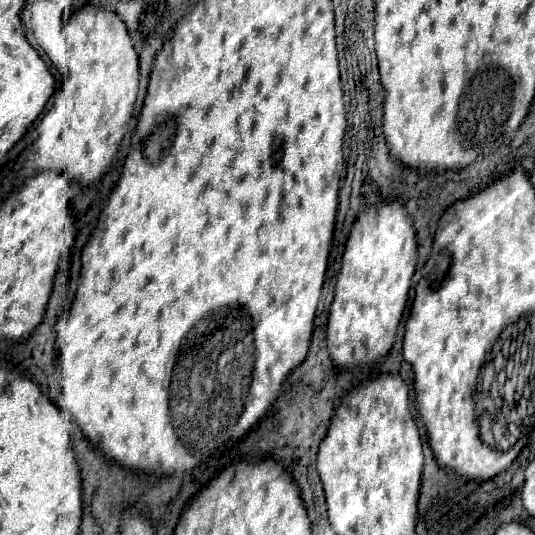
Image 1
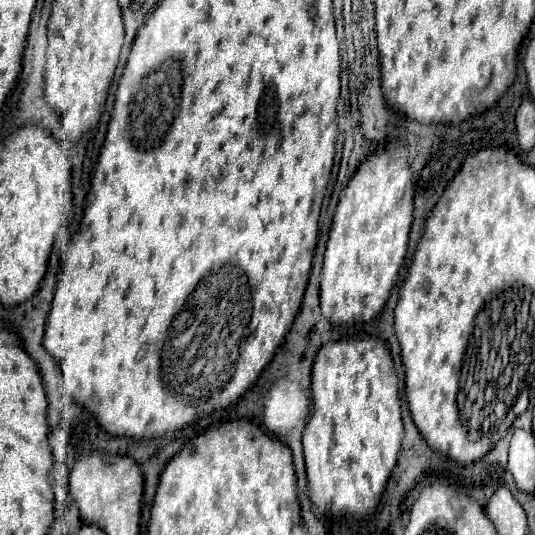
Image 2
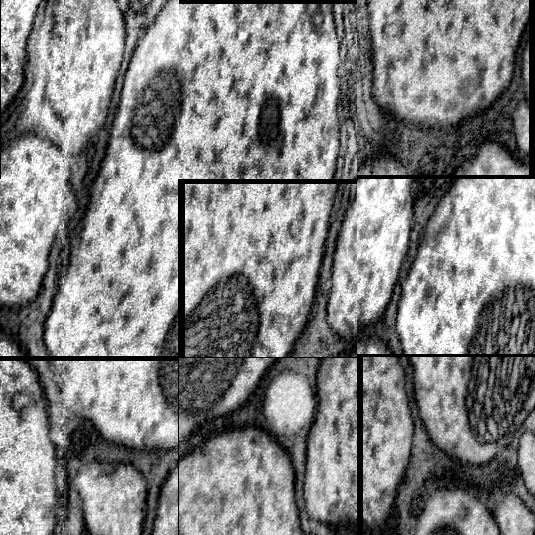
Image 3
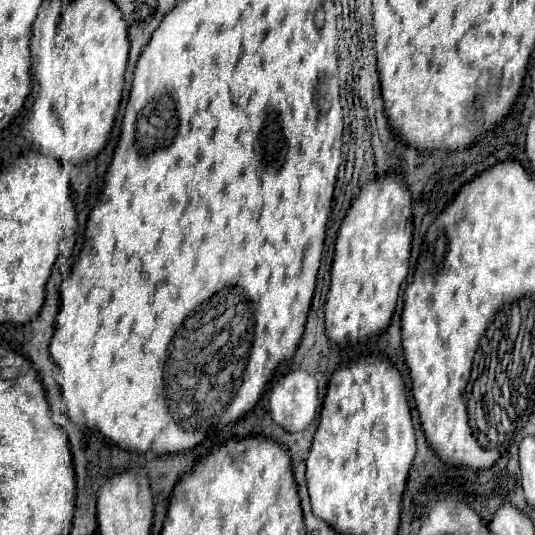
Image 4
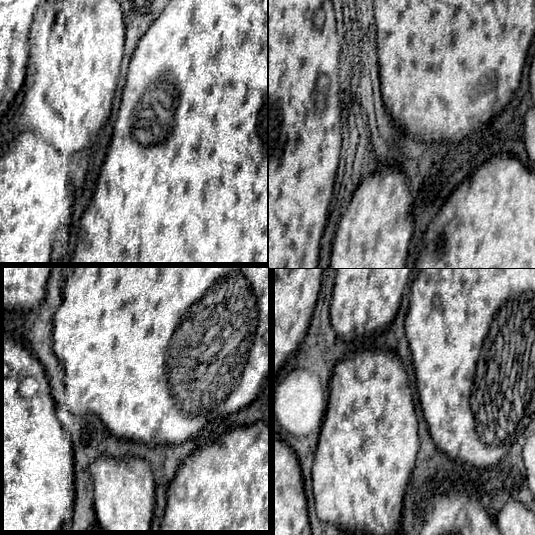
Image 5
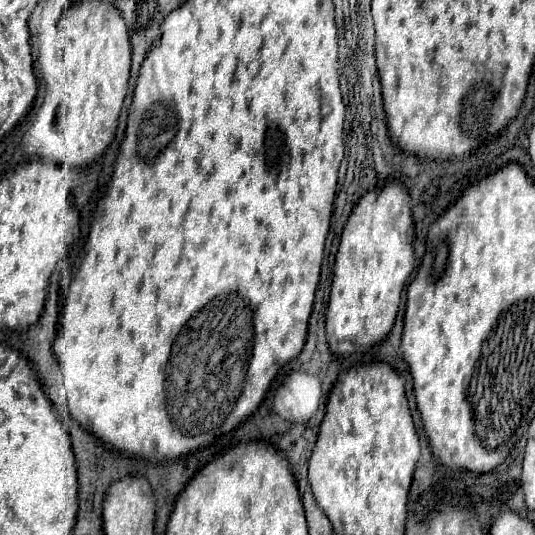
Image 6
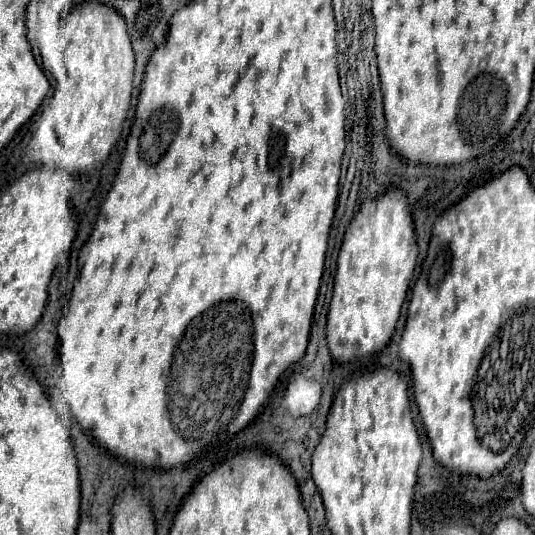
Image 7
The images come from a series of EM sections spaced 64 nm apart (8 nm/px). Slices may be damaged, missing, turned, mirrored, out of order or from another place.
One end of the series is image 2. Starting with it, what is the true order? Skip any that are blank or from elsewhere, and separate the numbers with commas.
2, 3, 5, 4, 6, 7, 1

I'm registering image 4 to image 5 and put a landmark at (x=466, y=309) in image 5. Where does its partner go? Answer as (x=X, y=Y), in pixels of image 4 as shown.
(x=459, y=308)

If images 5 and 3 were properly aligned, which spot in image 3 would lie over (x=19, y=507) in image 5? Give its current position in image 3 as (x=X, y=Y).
(x=14, y=517)

